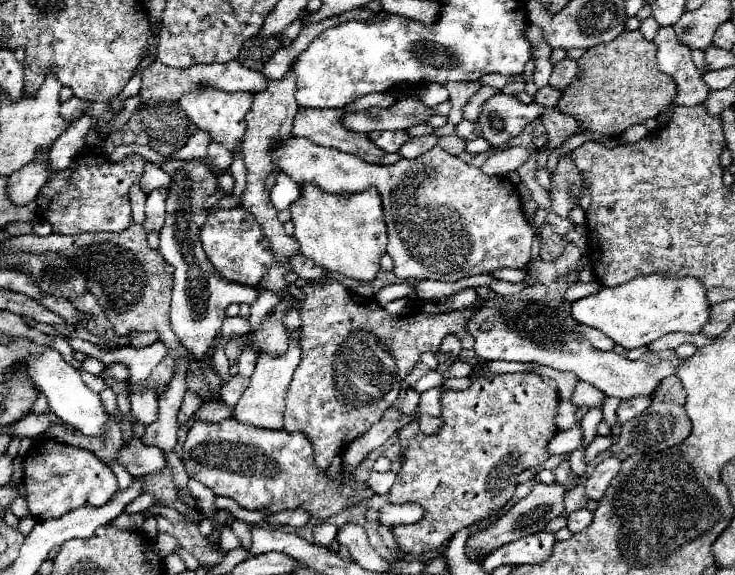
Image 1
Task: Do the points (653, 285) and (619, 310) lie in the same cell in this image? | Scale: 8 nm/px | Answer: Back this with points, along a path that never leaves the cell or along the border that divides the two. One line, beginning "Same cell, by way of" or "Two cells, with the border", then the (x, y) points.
Same cell, by way of (637, 301)

